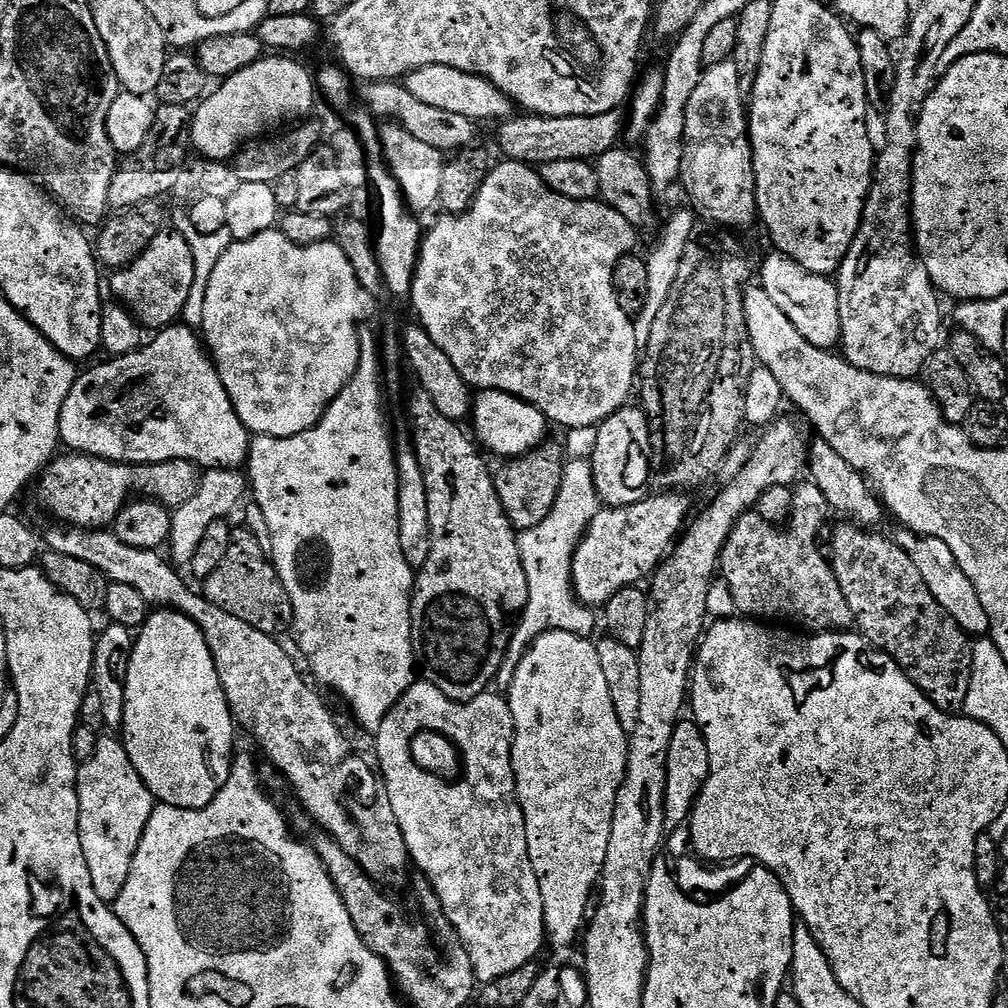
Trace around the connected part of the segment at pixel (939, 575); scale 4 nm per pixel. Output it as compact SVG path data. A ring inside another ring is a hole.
M921 535L916 539L920 540L903 541L902 547L910 554L914 566L918 566L918 574L922 574L926 586L930 586L930 594L938 598L950 618L954 618L954 622L958 622L958 626L962 626L962 630L968 633L969 637L987 637L990 618L986 618L986 610L982 608L976 586L954 558L950 546L946 546L946 542L942 542L937 536Z

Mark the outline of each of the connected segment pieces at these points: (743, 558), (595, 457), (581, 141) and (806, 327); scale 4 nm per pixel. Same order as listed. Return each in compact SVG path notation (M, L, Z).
M756 510L745 512L744 516L733 526L727 542L724 543L724 551L720 554L718 564L722 569L722 576L724 572L724 580L728 583L729 590L732 591L733 602L746 611L743 613L749 614L751 617L781 616L784 620L801 620L804 624L817 624L815 627L820 630L844 630L853 623L852 605L846 602L846 594L842 594L842 586L826 556L816 556L816 552L812 552L812 548L792 548L792 544L788 544L788 540L784 540L784 536L780 536L780 532L772 532L772 523L760 516Z
M634 404L621 407L614 414L601 421L596 432L596 444L590 455L591 463L596 476L596 486L601 501L607 507L626 506L637 503L645 498L645 491L635 488L627 480L628 472L626 464L632 460L634 448L642 445L646 440L646 434L650 430L647 414Z
M619 111L597 112L591 116L537 116L522 114L508 120L500 128L500 148L509 159L522 162L547 162L564 158L596 158L600 153L621 143L620 131L626 124Z
M778 250L772 252L762 264L761 287L773 293L784 313L808 342L820 347L825 343L835 345L841 332L840 292L835 281L829 275L806 270L797 260Z

